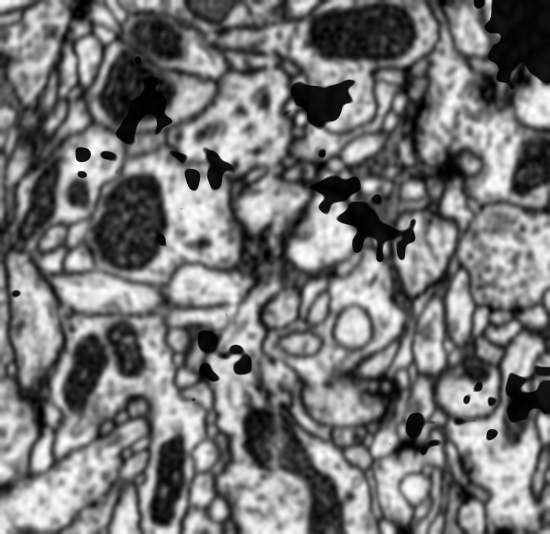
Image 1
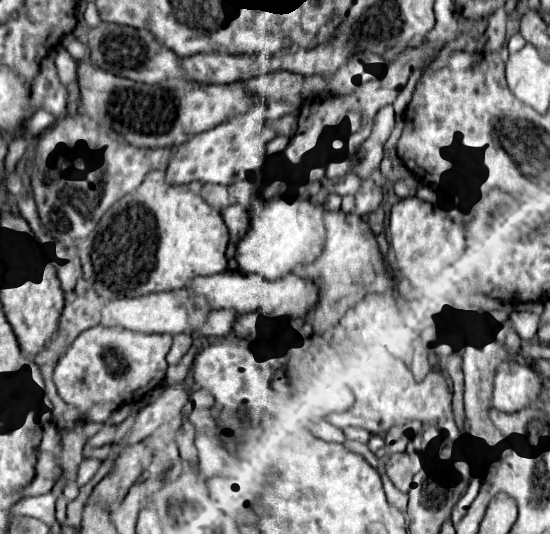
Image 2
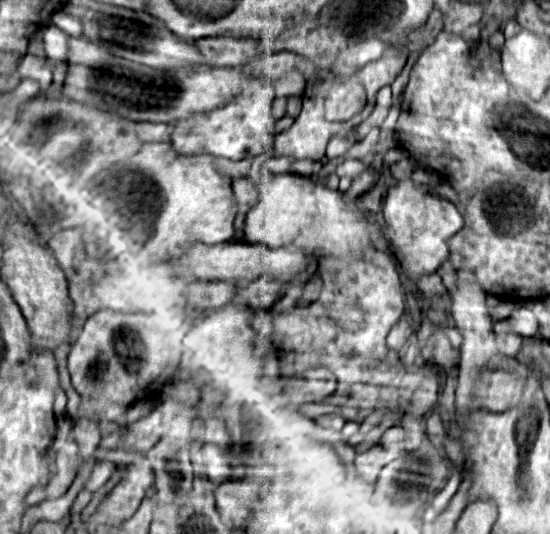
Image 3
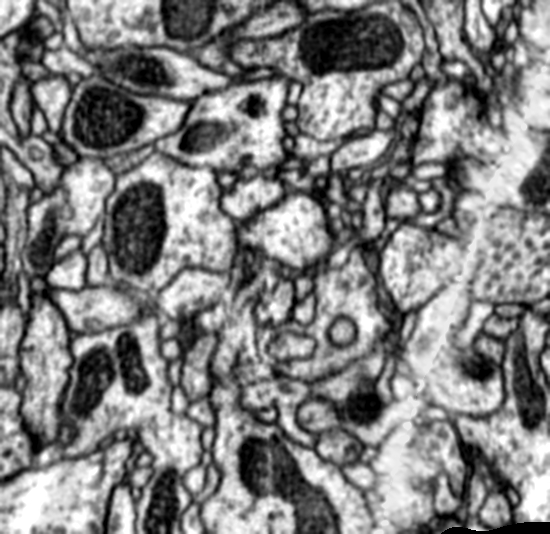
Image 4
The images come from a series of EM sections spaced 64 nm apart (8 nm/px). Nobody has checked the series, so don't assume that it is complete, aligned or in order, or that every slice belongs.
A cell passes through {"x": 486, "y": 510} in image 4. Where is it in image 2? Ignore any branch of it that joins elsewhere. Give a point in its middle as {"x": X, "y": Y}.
{"x": 501, "y": 514}

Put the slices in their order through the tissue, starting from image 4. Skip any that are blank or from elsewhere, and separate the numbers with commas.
4, 1, 3, 2

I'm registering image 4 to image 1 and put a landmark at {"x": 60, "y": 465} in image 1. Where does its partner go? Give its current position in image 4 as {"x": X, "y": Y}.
{"x": 58, "y": 470}

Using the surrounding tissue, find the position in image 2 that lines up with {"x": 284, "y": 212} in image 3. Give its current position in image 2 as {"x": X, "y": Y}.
{"x": 280, "y": 240}

